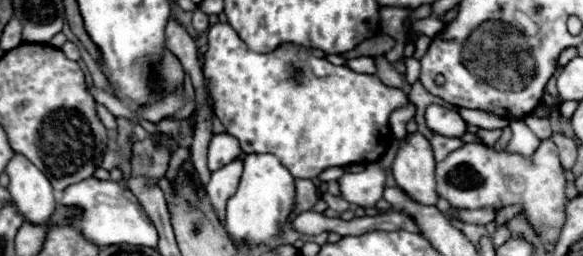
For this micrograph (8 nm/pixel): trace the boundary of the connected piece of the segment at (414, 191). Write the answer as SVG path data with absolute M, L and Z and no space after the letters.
M409 133L399 145L391 165L397 185L415 201L435 205L435 159L429 141L421 133Z

